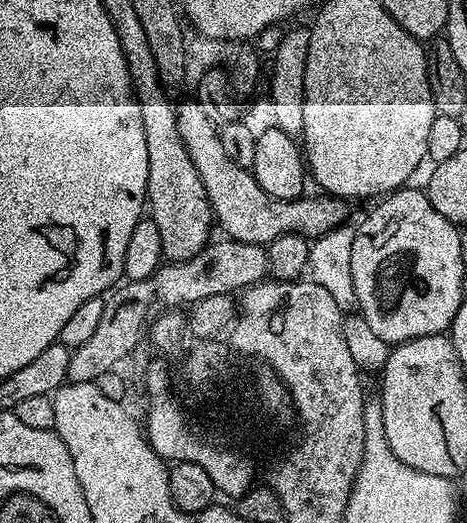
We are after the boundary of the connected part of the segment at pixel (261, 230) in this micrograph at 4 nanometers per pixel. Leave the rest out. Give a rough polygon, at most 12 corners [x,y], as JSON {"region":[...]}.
{"region":[[194,99],[178,135],[225,238],[266,247],[348,221],[342,197],[283,201],[228,158]]}

